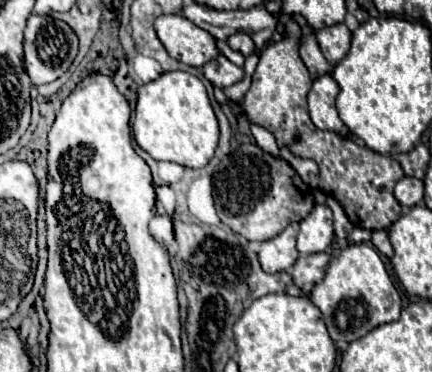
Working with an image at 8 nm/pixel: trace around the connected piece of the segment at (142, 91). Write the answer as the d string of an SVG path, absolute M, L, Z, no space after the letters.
M175 70L163 72L157 80L143 84L137 90L133 136L157 162L169 160L187 168L207 166L217 148L219 126L203 82L193 74Z

